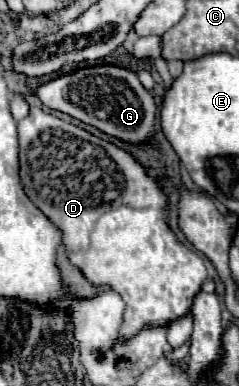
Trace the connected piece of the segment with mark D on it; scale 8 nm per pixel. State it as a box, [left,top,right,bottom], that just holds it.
[18,108,206,338]

